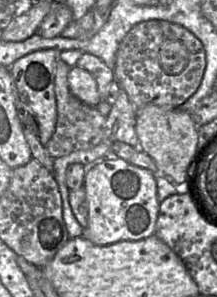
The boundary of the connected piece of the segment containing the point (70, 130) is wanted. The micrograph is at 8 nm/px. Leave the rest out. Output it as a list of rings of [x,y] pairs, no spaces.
[[[57,58],[55,66],[57,121],[53,136],[45,145],[48,153],[54,159],[95,147],[101,141],[105,131],[106,117],[96,107],[84,104],[71,93],[68,85],[69,70],[70,67]]]

